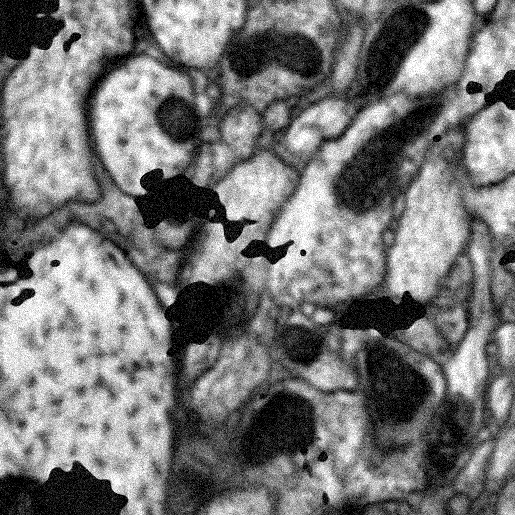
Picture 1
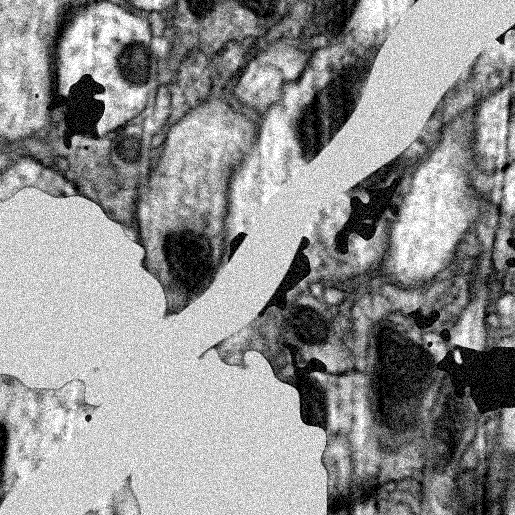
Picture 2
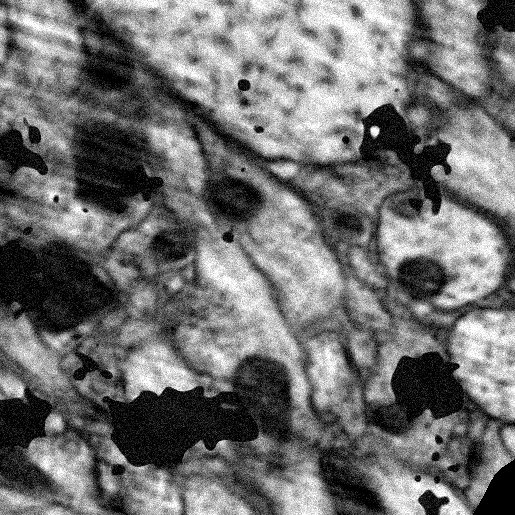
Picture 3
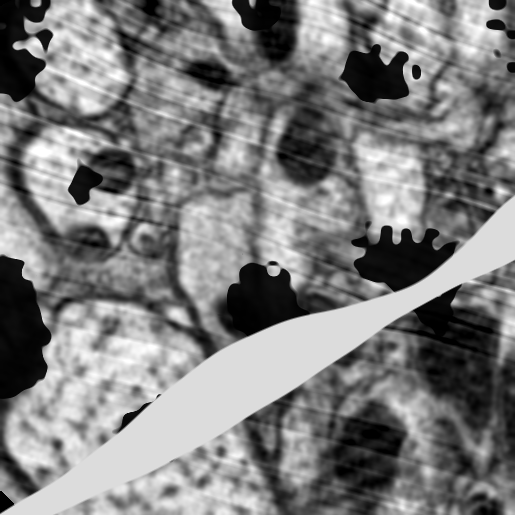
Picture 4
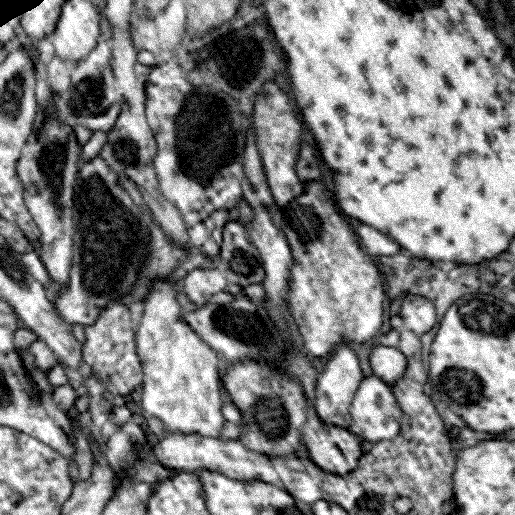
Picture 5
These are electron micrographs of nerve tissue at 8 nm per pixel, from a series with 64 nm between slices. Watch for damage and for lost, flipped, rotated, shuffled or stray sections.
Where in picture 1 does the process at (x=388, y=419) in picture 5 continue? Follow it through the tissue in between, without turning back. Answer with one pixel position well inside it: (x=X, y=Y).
(x=278, y=116)

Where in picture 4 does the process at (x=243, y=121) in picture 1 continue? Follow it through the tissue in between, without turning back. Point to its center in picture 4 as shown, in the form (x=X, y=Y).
(x=177, y=176)

